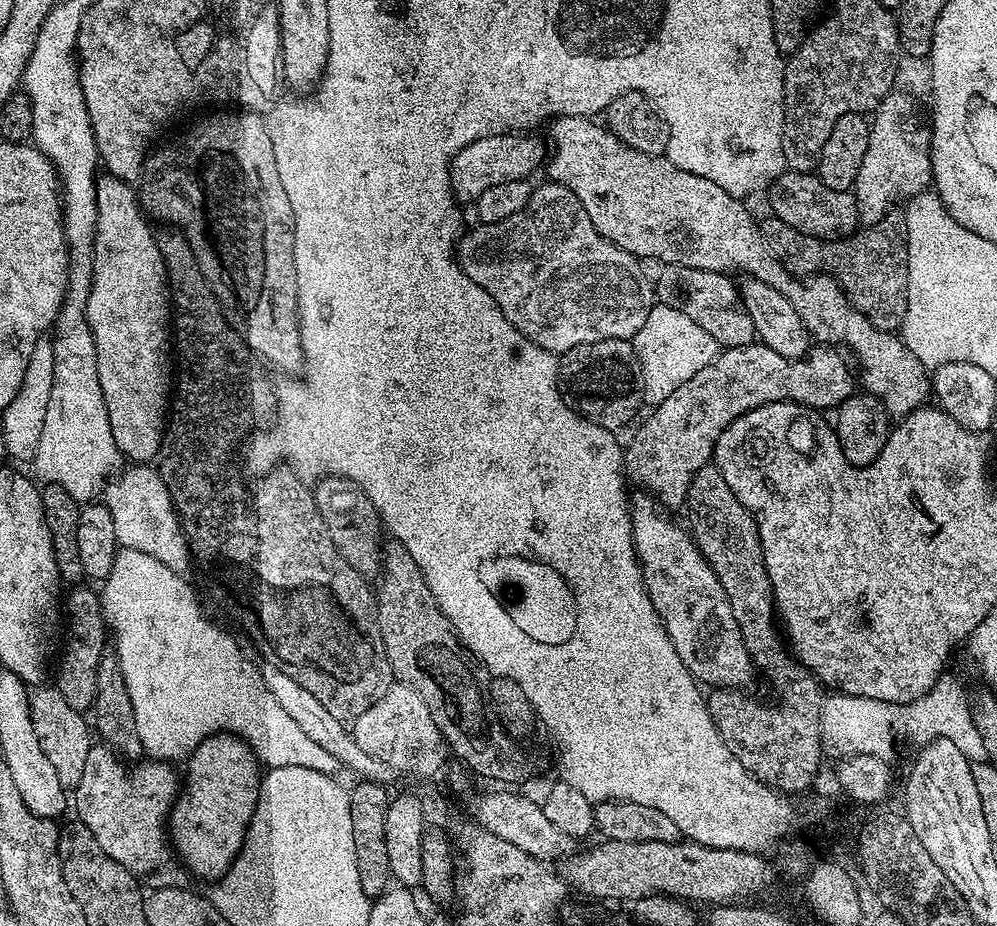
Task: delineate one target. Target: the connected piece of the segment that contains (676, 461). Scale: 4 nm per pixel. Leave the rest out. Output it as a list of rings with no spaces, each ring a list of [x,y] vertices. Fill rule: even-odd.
[[[759,342],[717,351],[715,358],[706,366],[702,366],[702,370],[698,370],[698,374],[694,374],[694,378],[682,382],[682,386],[678,386],[678,390],[674,390],[662,403],[655,405],[651,409],[652,413],[645,418],[644,425],[633,434],[632,441],[623,449],[624,471],[627,479],[631,483],[633,480],[640,487],[637,489],[647,490],[651,493],[665,509],[667,509],[666,507],[683,509],[688,499],[688,487],[694,474],[698,474],[698,470],[712,460],[712,451],[718,442],[718,434],[722,434],[722,430],[726,430],[726,426],[730,426],[730,422],[734,422],[742,414],[763,404],[783,400],[803,404],[805,408],[817,410],[839,408],[840,404],[846,402],[846,398],[850,398],[858,388],[853,365],[851,363],[848,365],[844,361],[845,353],[843,351],[840,353],[828,348],[832,346],[818,347],[822,348],[813,347],[798,360],[784,358],[782,354],[770,350]]]

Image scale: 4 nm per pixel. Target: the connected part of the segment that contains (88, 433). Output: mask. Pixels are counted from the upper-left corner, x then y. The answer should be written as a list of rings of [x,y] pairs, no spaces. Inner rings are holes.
[[[84,412],[84,416],[76,416],[76,420],[64,420],[64,416],[60,416],[60,420],[46,418],[34,461],[35,475],[44,484],[62,486],[62,490],[78,502],[92,500],[95,496],[97,499],[103,493],[113,475],[112,467],[121,457],[106,412]],[[84,416],[88,416],[88,420],[84,420]]]

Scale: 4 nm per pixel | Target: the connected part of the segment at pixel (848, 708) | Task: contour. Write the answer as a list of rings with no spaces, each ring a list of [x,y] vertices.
[[[949,674],[941,675],[940,679],[936,681],[936,685],[932,687],[931,692],[927,692],[923,700],[915,700],[909,704],[891,704],[890,702],[882,702],[878,698],[862,698],[861,696],[845,696],[843,694],[832,694],[825,699],[822,710],[820,711],[820,723],[822,725],[822,736],[825,741],[828,740],[832,744],[837,744],[838,747],[844,751],[844,754],[859,754],[861,757],[891,757],[891,752],[896,748],[896,736],[909,736],[910,739],[916,743],[916,746],[923,746],[930,743],[931,740],[943,738],[945,740],[952,740],[960,748],[973,750],[981,747],[980,736],[976,733],[976,724],[972,721],[973,709],[970,707],[970,700],[968,704],[968,696],[964,693],[964,688]]]

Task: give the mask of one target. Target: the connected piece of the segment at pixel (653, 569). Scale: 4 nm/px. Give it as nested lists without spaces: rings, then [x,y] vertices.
[[[636,495],[640,496],[631,497],[630,508],[632,541],[636,547],[636,558],[640,562],[638,576],[648,600],[654,602],[654,610],[664,623],[666,634],[670,634],[670,642],[674,642],[674,650],[678,650],[678,658],[682,658],[693,678],[697,681],[700,679],[704,684],[713,684],[710,685],[713,689],[747,689],[744,687],[751,682],[752,672],[754,673],[752,656],[742,638],[742,630],[738,630],[738,618],[734,618],[734,610],[730,606],[730,598],[726,598],[726,590],[722,590],[722,582],[718,582],[711,564],[706,562],[706,558],[698,550],[691,531],[687,527],[679,528],[674,521],[660,516],[661,509],[651,495]]]

